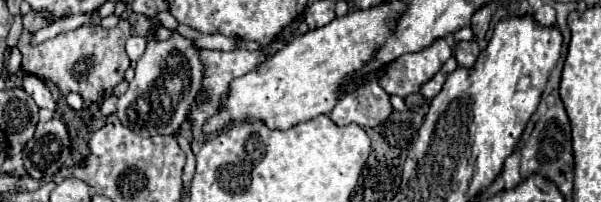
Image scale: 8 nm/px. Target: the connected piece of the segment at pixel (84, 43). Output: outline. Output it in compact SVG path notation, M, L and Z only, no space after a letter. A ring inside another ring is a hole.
M120 19L114 29L104 29L102 25L82 25L38 45L32 43L34 31L24 31L18 41L18 49L22 53L20 67L28 75L50 79L64 95L76 91L84 101L98 101L106 89L114 89L124 79L124 71L130 67L130 59L124 49L128 37L130 23L126 19Z

